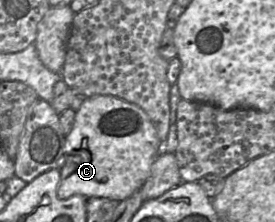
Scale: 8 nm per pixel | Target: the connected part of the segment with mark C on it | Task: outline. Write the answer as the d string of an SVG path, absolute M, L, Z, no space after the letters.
M112 95L87 97L76 111L71 132L65 136L57 195L60 199L83 195L125 200L141 190L160 153L155 126L141 107Z

